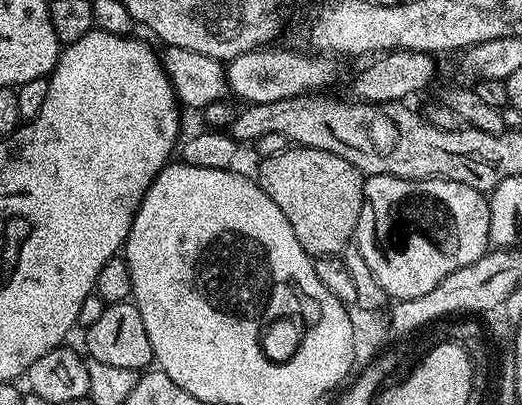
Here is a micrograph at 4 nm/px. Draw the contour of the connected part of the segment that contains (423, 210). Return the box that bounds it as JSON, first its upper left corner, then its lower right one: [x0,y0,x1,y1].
[354,175,491,301]

